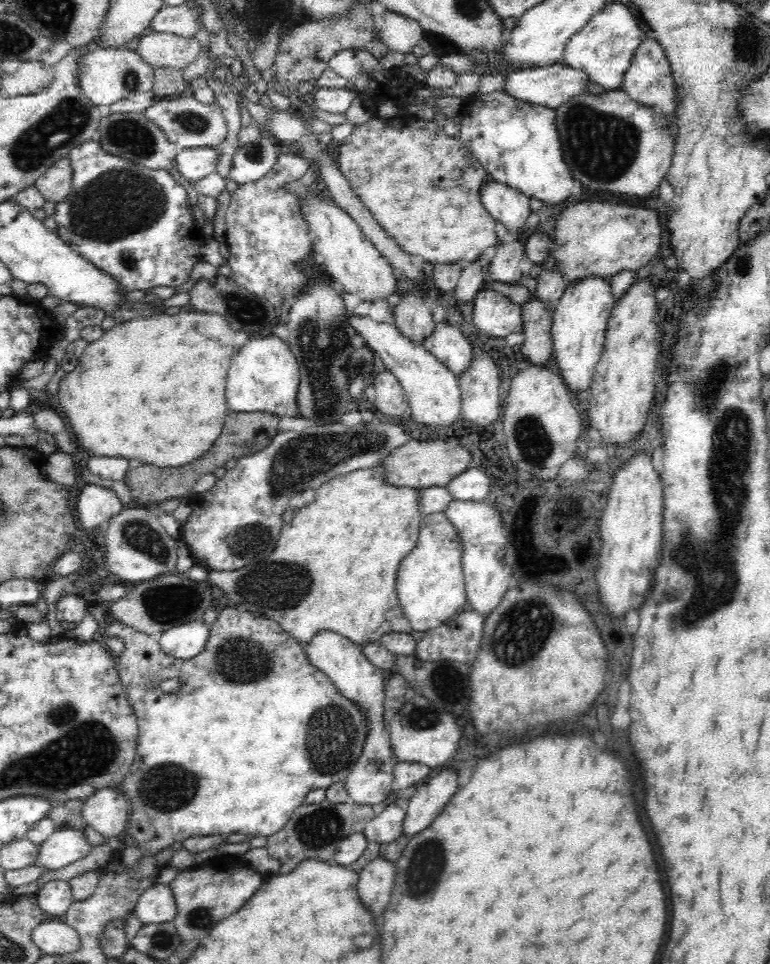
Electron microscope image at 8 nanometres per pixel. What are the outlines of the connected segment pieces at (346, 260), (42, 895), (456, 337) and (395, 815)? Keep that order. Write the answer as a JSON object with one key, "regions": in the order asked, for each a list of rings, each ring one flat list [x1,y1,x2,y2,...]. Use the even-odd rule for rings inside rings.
{"regions":[[[307,190,304,196,298,198,300,212,309,228,315,252,325,261,327,272,331,278,343,286,345,292,356,294,360,300,376,300,396,292,396,277,392,266,372,241,360,230,358,223,342,210,326,192,311,192],[312,195,312,198,309,196]],[[52,880,43,884,42,888,39,888,37,895,34,897,38,906,44,913,48,913,53,916,60,916,65,914,69,906,75,901,69,882,63,882,62,880]],[[444,320,435,324,434,331,424,341,424,348,432,354,438,361,442,362,454,374,462,374,471,366,473,358,473,348,469,341,463,336,461,330,450,326,448,321]],[[400,802,385,803,378,809,377,816,368,822,363,834,370,842,391,843,402,834,406,813,405,805]]]}

